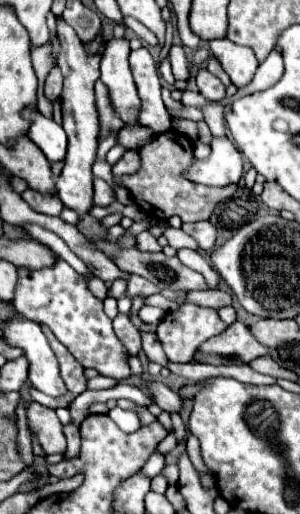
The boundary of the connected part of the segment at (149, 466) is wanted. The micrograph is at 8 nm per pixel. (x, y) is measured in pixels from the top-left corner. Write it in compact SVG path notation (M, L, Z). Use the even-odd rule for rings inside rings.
M154 451L154 453L150 455L150 459L146 461L146 465L142 467L142 473L152 479L152 477L158 475L162 469L164 469L164 455L162 455L160 451Z

